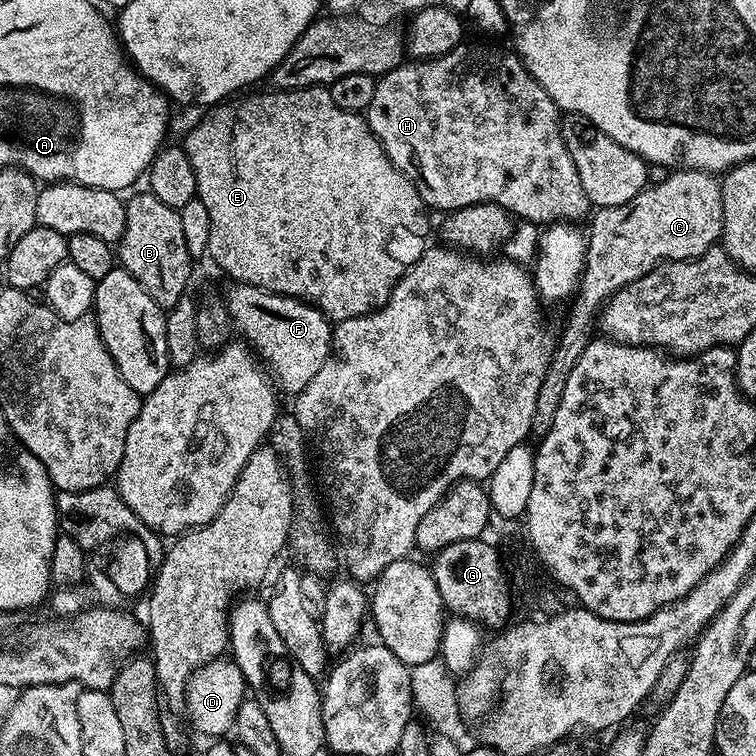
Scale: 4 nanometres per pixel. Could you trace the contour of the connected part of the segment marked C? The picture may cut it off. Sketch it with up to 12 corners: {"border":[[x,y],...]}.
{"border":[[672,170],[596,208],[584,273],[542,378],[550,430],[602,307],[724,235],[720,180]]}

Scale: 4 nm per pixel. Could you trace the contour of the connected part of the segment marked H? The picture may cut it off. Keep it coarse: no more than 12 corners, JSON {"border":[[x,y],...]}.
{"border":[[462,42],[366,119],[429,209],[537,226],[590,205],[561,109]]}

